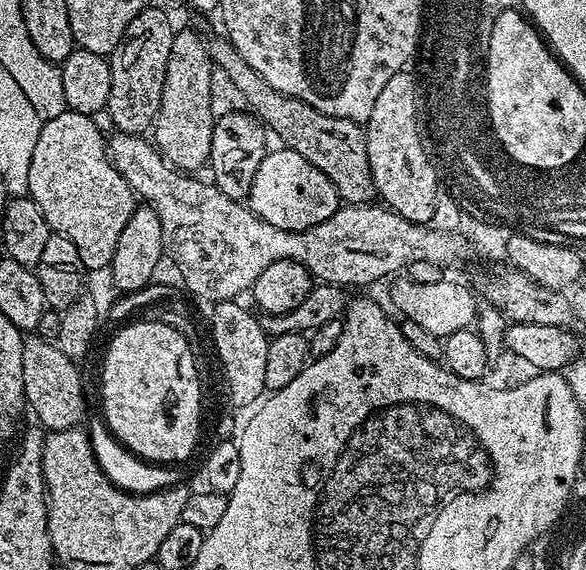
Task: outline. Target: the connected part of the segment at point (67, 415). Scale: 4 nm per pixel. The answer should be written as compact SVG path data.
M30 335L22 343L22 395L25 404L34 412L34 417L43 430L73 429L79 424L86 409L86 397L82 394L84 384L76 362L64 351L60 351L53 341Z

